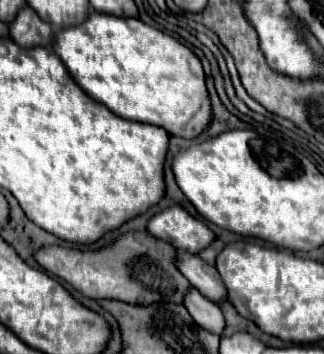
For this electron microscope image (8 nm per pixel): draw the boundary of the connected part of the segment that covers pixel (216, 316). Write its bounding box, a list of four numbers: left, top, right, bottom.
[184,289,226,335]

